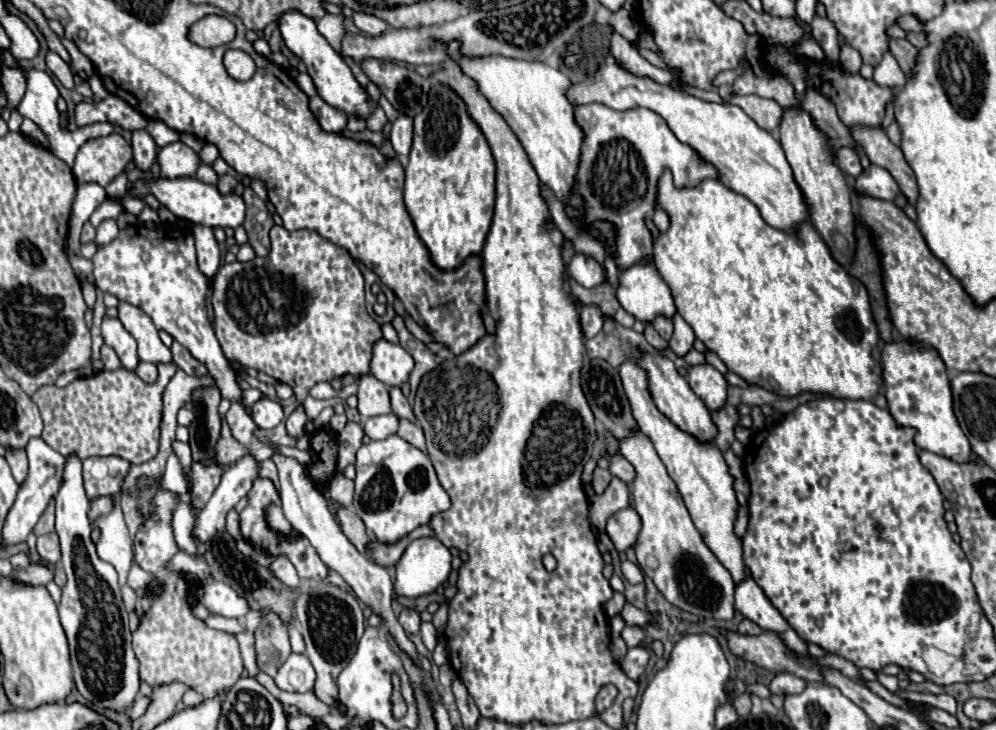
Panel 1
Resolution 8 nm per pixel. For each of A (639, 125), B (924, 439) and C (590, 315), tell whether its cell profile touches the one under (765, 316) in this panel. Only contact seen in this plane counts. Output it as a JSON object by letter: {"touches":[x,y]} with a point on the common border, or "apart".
{"A":{"touches":[664,209]},"B":{"touches":[882,377]},"C":"apart"}

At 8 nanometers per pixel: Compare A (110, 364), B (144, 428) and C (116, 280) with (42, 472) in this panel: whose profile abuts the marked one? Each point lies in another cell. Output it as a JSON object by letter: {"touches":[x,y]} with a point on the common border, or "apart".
{"A":"apart","B":{"touches":[52,447]},"C":"apart"}

